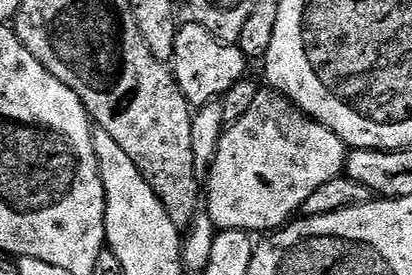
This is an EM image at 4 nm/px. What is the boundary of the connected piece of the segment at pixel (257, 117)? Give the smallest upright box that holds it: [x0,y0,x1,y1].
[206,91,345,235]

